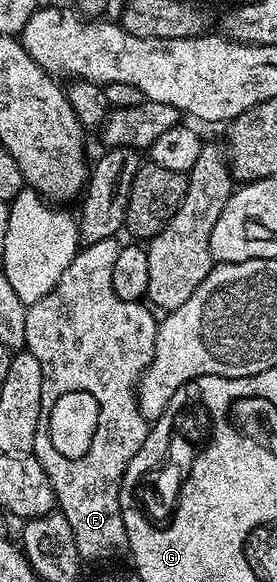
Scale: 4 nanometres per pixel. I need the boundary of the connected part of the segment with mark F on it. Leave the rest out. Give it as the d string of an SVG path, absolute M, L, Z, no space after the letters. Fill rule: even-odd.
M114 237L83 246L53 290L28 305L25 316L25 350L37 356L37 364L41 364L41 412L37 420L34 453L49 476L56 505L69 522L74 543L84 561L124 557L128 553L128 537L120 512L119 481L123 479L132 454L145 444L149 429L147 419L139 415L137 387L139 377L155 359L155 337L159 328L157 318L154 318L156 315L142 301L121 300L121 296L113 292L113 263L121 249L119 241ZM65 392L89 392L99 405L99 419L91 445L78 456L68 456L59 450L57 444L53 444L53 436L49 436L53 407Z

